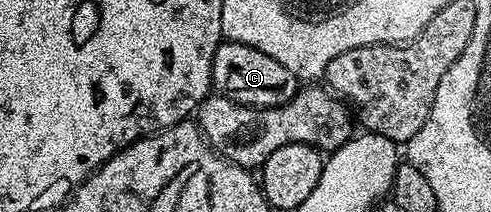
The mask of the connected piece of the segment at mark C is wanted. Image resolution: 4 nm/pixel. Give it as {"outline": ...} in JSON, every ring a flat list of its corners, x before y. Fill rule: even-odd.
{"outline":[[226,40,219,44,212,62,210,79,219,93,233,98,238,104,248,104,255,108,277,108,291,99,296,91,292,73,280,66,276,58,268,58,268,54,236,40]]}

